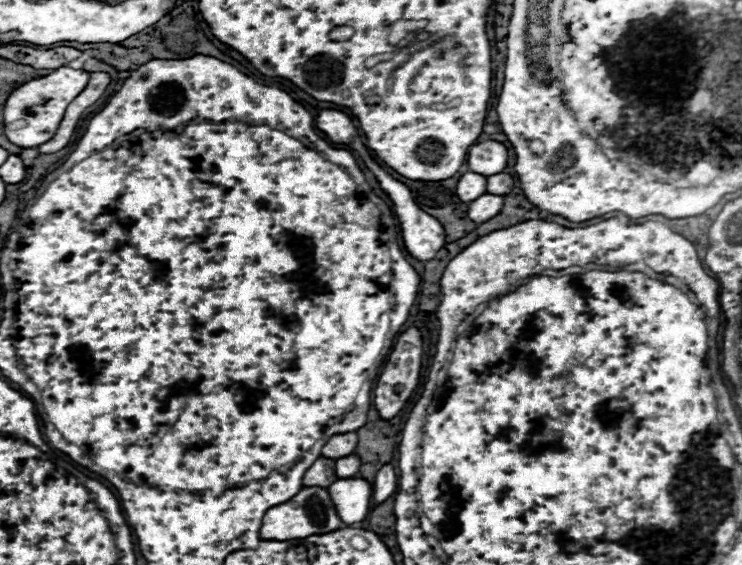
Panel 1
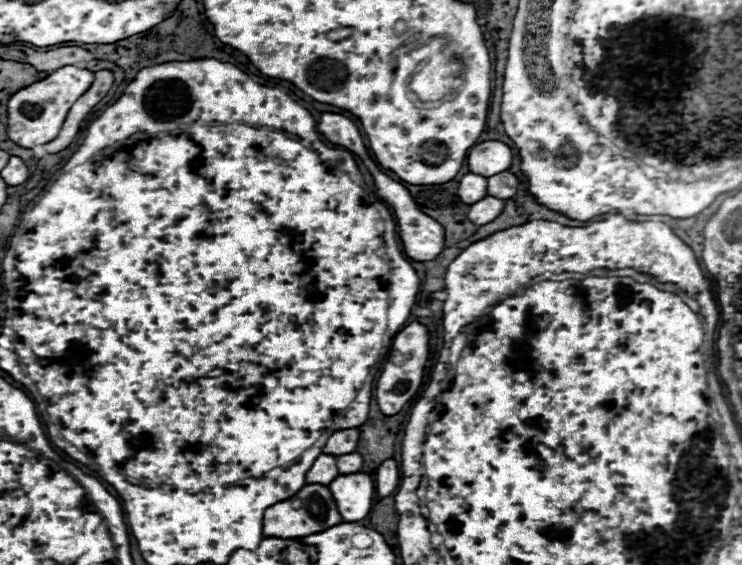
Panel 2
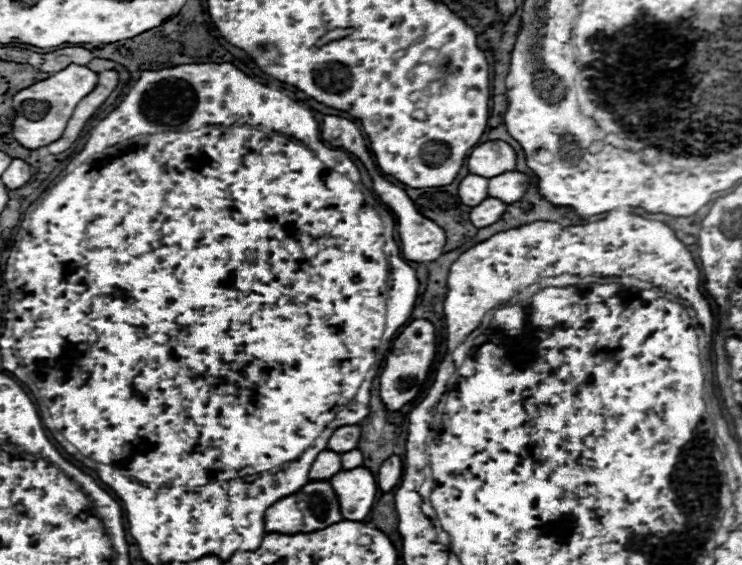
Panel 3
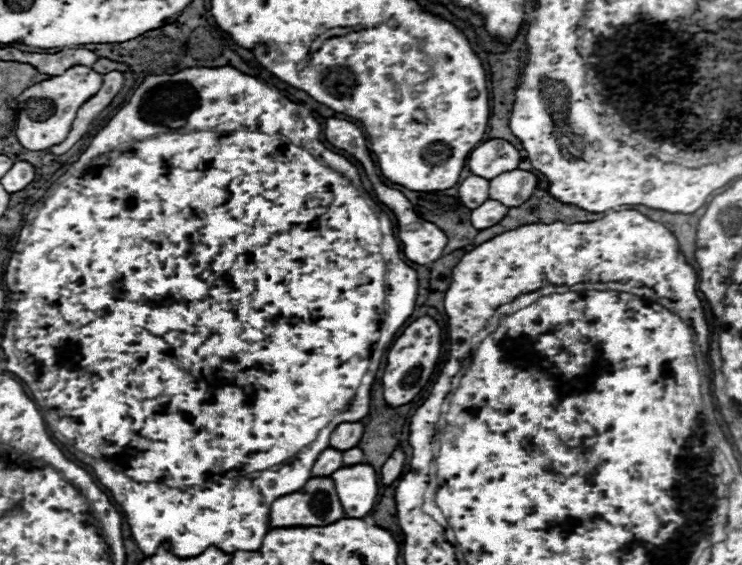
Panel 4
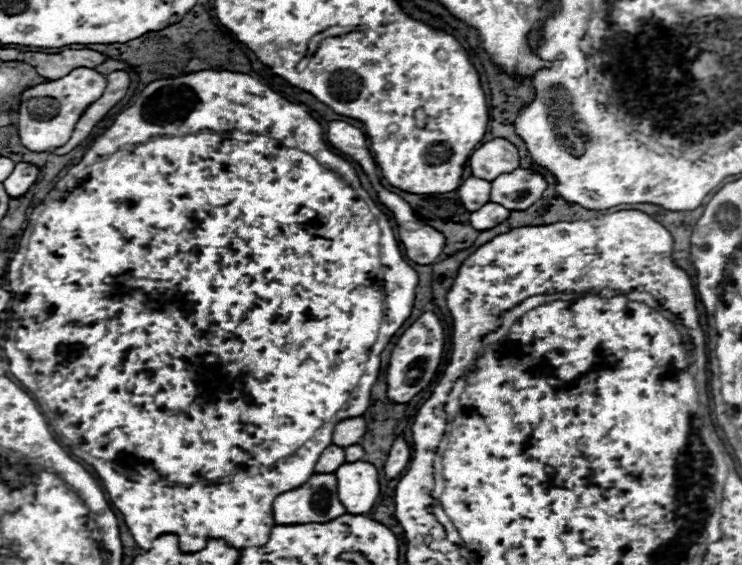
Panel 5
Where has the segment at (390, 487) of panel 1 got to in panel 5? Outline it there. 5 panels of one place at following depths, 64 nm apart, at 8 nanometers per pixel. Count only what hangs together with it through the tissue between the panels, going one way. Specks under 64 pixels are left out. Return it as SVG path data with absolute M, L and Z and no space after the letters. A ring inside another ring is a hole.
M396 438L396 442L394 442L392 448L390 448L388 460L386 460L386 464L384 464L384 474L386 474L386 478L388 478L388 480L390 480L390 478L396 478L396 476L404 470L404 466L408 464L408 460L410 460L410 448L408 448L406 440L404 440L404 438Z

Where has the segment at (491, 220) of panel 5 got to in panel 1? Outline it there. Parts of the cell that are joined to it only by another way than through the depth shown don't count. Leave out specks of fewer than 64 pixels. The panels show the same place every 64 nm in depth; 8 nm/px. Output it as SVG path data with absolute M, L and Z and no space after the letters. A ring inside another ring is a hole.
M482 194L478 200L472 200L468 204L468 216L476 224L490 220L500 210L502 210L502 196L496 196L496 194Z

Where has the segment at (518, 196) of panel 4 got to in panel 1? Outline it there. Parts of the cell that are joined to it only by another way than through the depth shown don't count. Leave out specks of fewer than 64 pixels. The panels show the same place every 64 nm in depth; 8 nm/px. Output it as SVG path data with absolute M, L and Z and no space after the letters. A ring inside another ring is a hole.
M500 172L500 174L494 174L494 176L488 176L488 184L486 184L486 192L496 192L498 196L504 196L512 190L514 186L514 178L506 172Z

